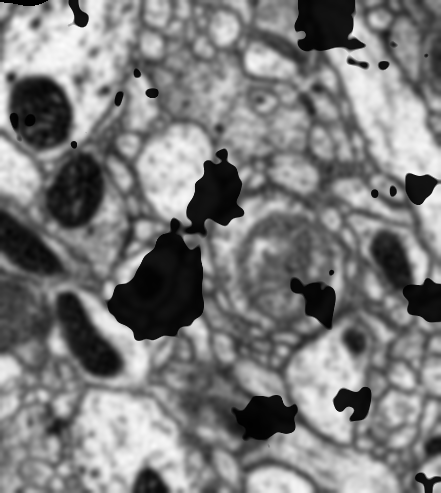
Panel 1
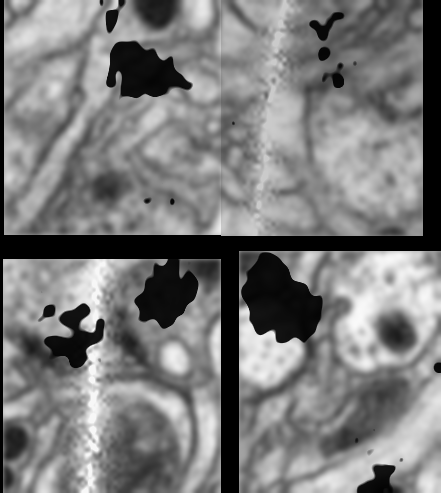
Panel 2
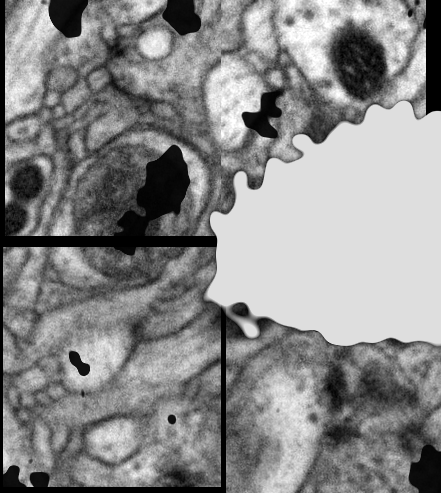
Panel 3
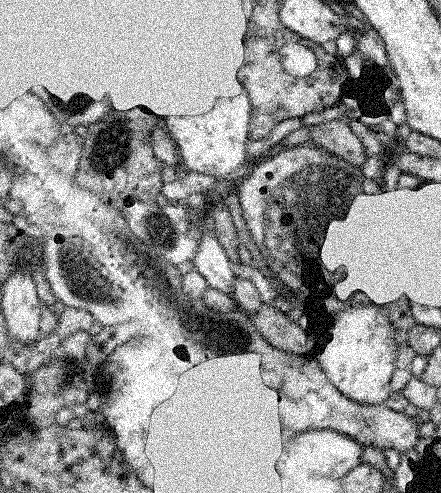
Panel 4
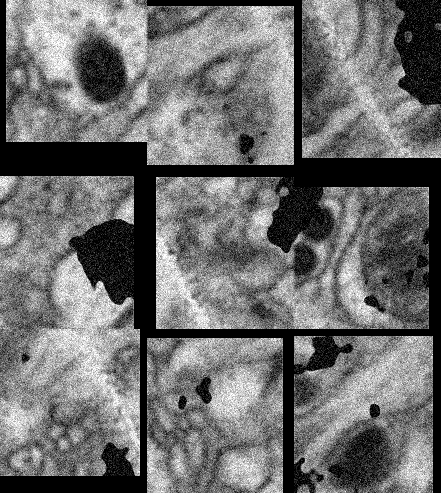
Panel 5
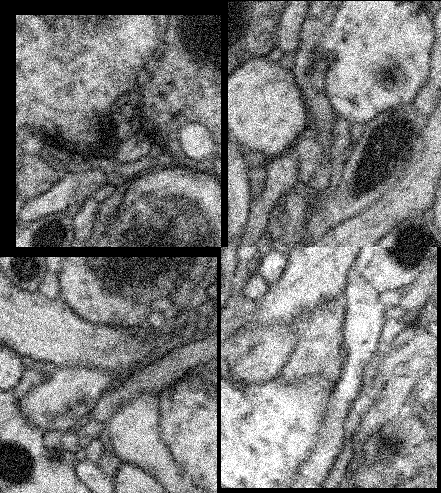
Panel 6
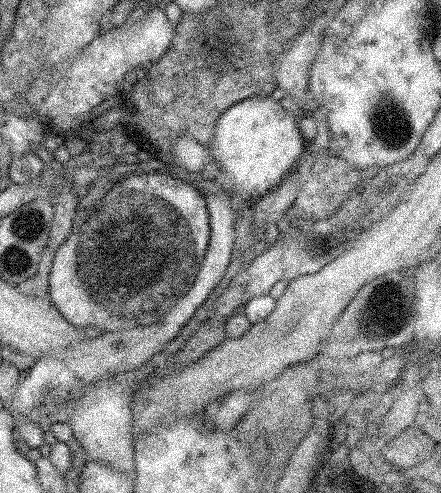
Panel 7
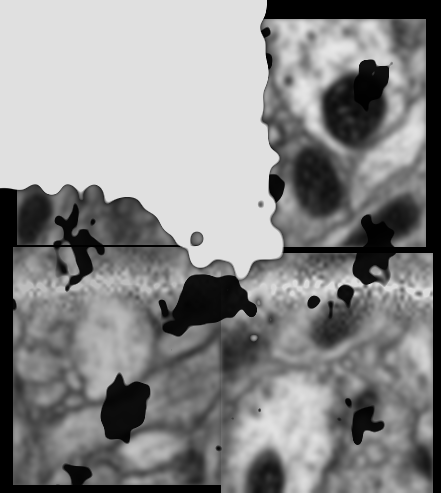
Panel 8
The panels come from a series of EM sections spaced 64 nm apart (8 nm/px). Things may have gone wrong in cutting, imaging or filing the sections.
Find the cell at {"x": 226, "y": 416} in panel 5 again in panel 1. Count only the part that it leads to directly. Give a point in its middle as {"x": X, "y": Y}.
{"x": 326, "y": 376}

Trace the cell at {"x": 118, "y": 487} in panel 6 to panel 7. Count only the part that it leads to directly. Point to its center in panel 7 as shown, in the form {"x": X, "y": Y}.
{"x": 99, "y": 484}

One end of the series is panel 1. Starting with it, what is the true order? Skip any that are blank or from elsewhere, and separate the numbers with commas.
1, 8, 4, 3, 5, 7, 2, 6

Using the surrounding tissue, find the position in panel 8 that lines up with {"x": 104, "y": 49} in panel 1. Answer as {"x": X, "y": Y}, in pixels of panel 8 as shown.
{"x": 289, "y": 40}

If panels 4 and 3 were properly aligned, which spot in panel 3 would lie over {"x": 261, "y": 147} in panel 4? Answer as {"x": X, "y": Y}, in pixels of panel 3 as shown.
{"x": 190, "y": 130}

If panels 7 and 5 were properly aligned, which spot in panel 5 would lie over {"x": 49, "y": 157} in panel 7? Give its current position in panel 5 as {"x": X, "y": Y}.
{"x": 49, "y": 446}

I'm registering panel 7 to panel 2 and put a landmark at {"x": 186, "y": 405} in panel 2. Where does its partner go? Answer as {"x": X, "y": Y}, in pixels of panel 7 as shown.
{"x": 200, "y": 200}

